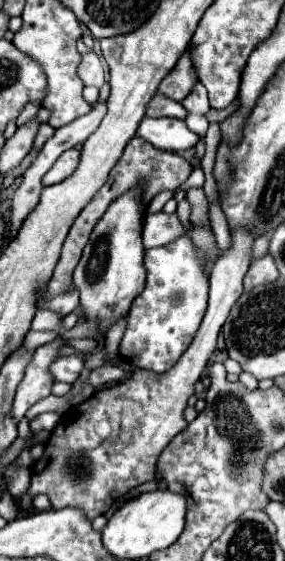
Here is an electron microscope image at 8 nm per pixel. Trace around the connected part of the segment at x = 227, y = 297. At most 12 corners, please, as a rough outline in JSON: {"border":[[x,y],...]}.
{"border":[[252,235],[210,273],[192,345],[62,417],[20,499],[104,515],[154,479],[186,429],[218,333],[242,295]]}

